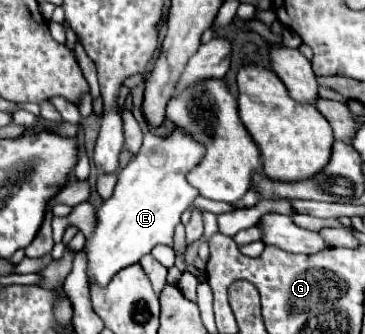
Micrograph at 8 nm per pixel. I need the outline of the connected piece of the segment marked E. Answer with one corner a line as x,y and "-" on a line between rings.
177,126
165,138
155,136
153,132
145,132
143,146
137,152
137,156
129,162
129,166
121,170
113,196
109,200
105,200
103,206
97,210
97,228
85,244
87,258
89,258
89,266
87,266
89,280
95,280
99,286
105,286
113,278
113,274
117,274
121,268
125,268
129,264
139,262
141,256
145,256
153,250
153,246
157,246
157,244
171,246
173,230
181,222
181,214
185,210
189,210
191,204
195,202
195,198
199,196
197,188
193,188
187,182
187,172
193,170
203,160
203,156
205,156
205,146
199,140
195,140
195,136
191,132
185,132
185,128

